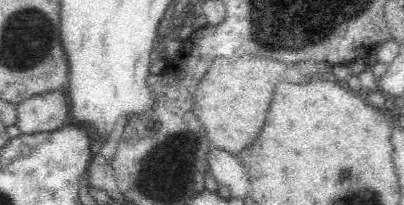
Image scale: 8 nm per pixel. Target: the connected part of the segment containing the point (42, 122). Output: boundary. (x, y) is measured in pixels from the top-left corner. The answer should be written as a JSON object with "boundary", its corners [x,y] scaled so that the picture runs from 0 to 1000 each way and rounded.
{"boundary":[[[156,434],[101,449],[42,507],[40,615],[67,659],[136,639],[161,610],[166,561],[171,512]]]}

